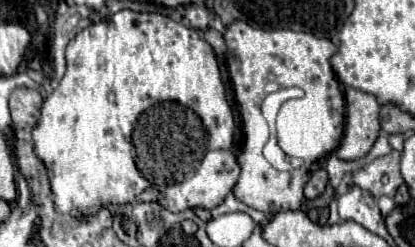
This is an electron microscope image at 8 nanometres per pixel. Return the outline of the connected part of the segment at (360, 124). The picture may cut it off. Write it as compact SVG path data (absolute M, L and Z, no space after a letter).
M345 87L345 107L347 107L345 133L335 149L335 155L345 161L361 159L369 153L381 131L379 103L369 93Z

